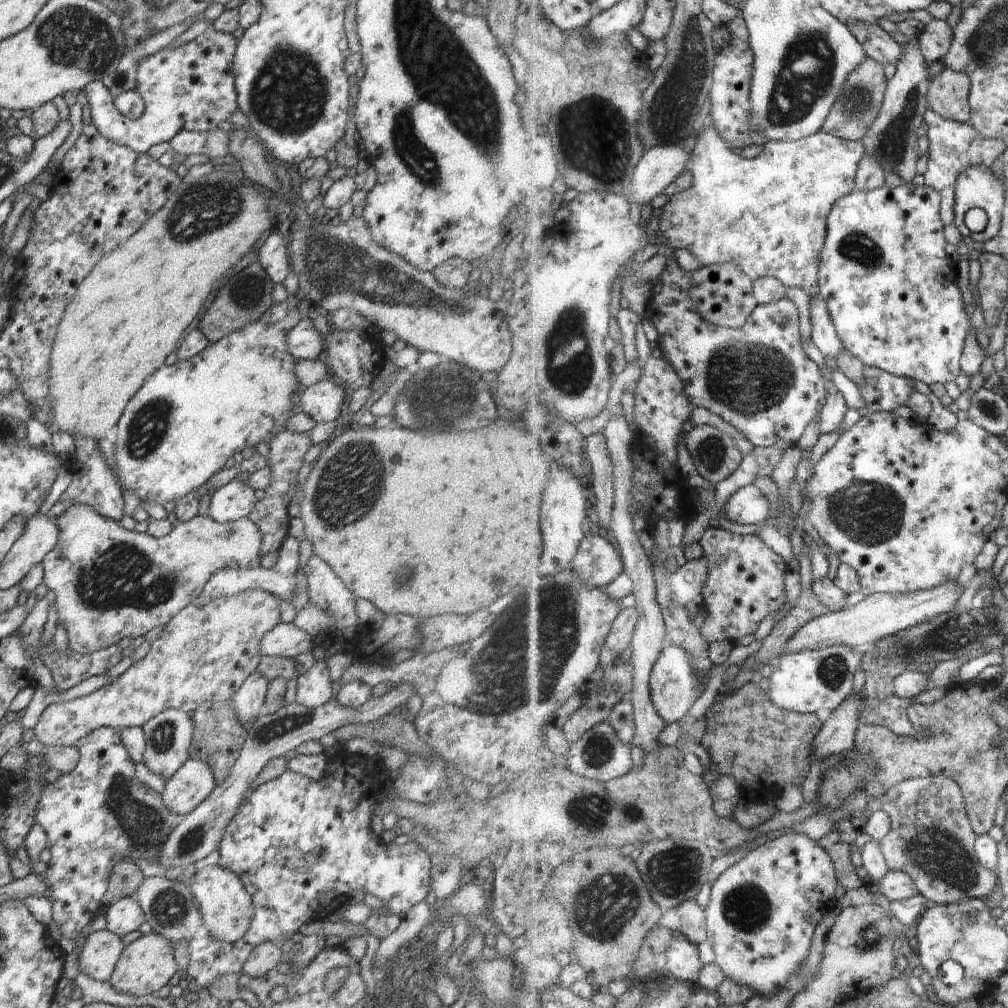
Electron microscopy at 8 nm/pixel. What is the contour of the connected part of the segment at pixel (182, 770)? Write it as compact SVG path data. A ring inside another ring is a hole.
M189 758L165 783L164 806L175 815L185 815L202 804L215 789L217 780L209 765Z

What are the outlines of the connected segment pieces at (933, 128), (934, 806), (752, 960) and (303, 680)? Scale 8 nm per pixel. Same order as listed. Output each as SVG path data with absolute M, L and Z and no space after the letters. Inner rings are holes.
M932 108L926 111L925 122L929 127L927 136L930 142L925 182L929 187L939 190L942 197L941 215L945 224L948 225L954 221L954 204L960 175L973 166L990 169L994 166L994 162L1002 158L1006 152L1006 142L1001 138L983 137L971 122L963 123L944 118Z
M944 775L910 779L895 786L882 802L893 818L893 831L881 841L889 869L910 874L930 903L955 905L999 894L998 872L979 861L979 834L974 832L965 794L956 779Z
M792 830L748 851L741 861L728 867L717 878L706 907L709 938L716 952L715 962L722 965L728 977L734 977L738 982L750 986L756 994L780 994L808 964L816 926L830 912L830 906L832 910L838 908L838 886L840 879L834 859L810 835Z
M322 661L297 678L295 702L314 710L332 699L329 668Z

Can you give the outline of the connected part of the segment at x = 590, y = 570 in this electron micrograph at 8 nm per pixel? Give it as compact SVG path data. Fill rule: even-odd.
M605 534L585 537L570 569L578 571L589 583L607 587L625 573L625 560Z

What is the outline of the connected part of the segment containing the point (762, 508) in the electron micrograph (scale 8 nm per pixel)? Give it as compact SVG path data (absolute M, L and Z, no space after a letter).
M756 484L736 491L728 503L726 513L729 518L742 524L762 524L770 516L771 502Z

